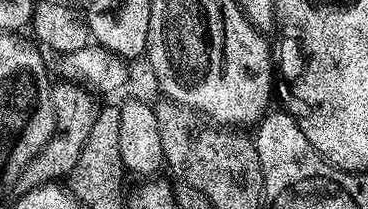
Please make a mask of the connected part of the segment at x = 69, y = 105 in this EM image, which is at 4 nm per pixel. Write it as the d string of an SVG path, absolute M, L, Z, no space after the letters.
M64 81L60 85L60 87L55 86L52 91L56 112L56 134L50 138L48 145L44 145L44 149L26 166L24 173L18 178L17 186L22 191L31 191L33 187L41 187L43 183L62 181L62 178L72 176L92 125L96 122L100 107L98 103L94 104L95 96L77 84Z

